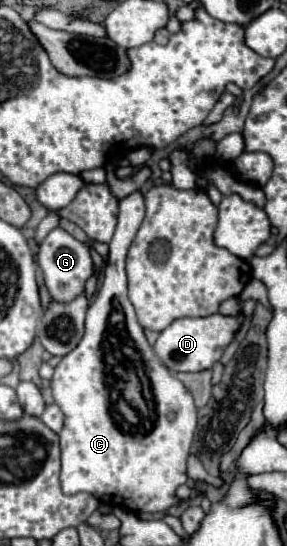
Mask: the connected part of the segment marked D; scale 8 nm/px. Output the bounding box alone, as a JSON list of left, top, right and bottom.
[155,313,245,373]

